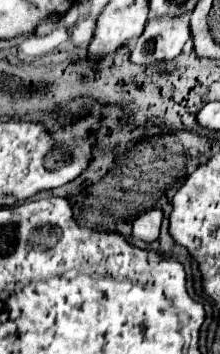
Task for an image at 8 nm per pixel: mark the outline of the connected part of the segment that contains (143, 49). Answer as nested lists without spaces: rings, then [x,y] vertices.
[[[152,17],[144,33],[136,39],[130,61],[136,65],[150,65],[156,61],[176,59],[188,39],[188,17]]]

